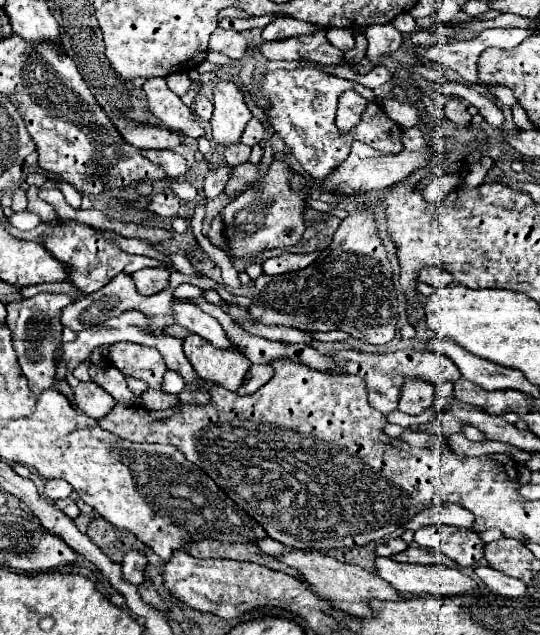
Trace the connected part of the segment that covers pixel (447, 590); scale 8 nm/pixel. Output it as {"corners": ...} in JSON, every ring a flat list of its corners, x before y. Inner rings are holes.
{"corners":[[376,557,374,569,378,577,382,577,400,593,412,593,412,595,432,593,440,597,452,597,452,595,462,595,476,587,476,583,468,575,444,565,424,567,424,565,398,563,388,557]]}

